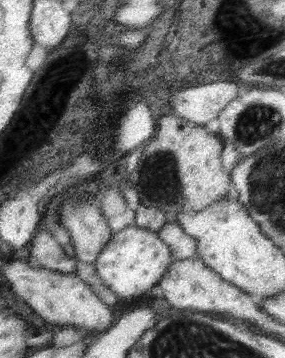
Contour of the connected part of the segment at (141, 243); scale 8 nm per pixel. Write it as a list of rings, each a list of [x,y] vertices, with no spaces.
[[[133,224],[113,234],[103,252],[97,256],[94,267],[101,281],[120,298],[141,298],[158,284],[174,259],[171,247],[161,241],[155,231]]]

